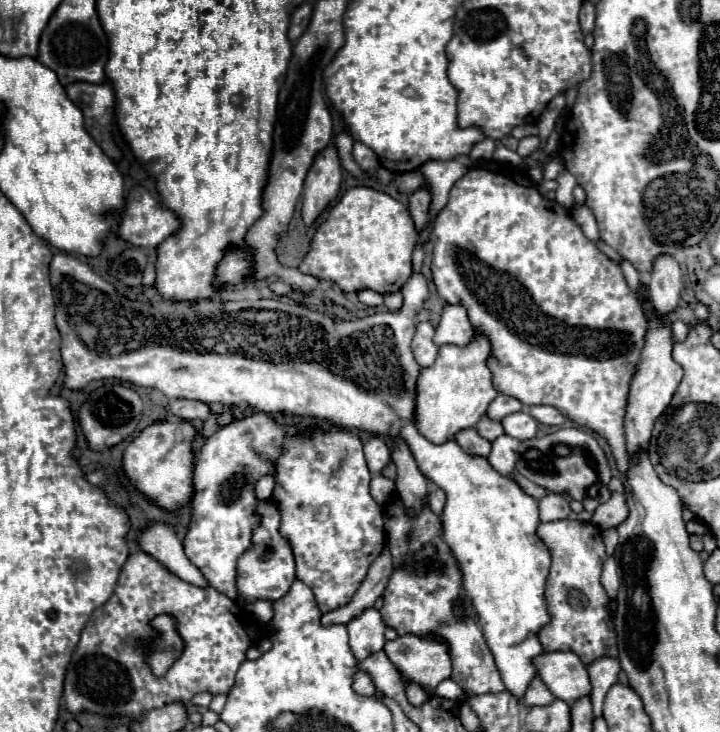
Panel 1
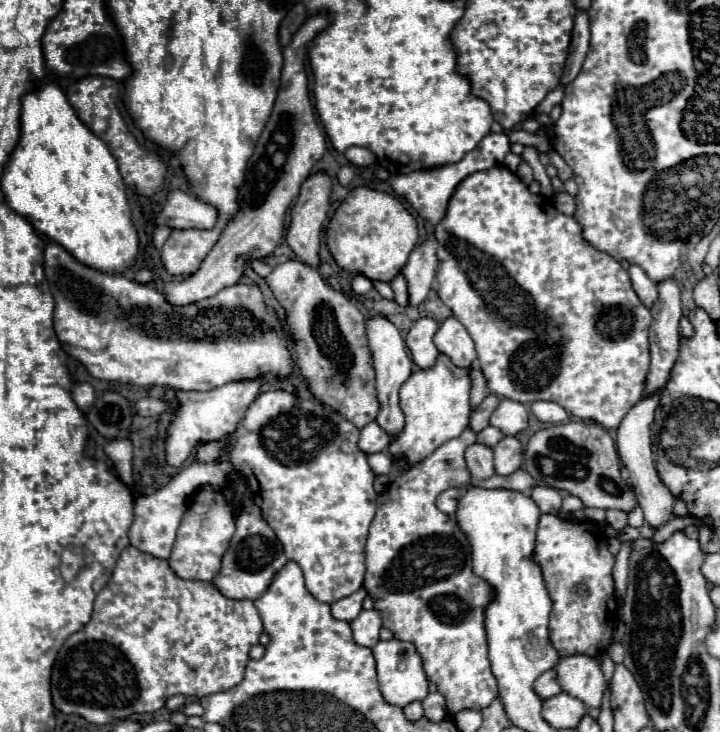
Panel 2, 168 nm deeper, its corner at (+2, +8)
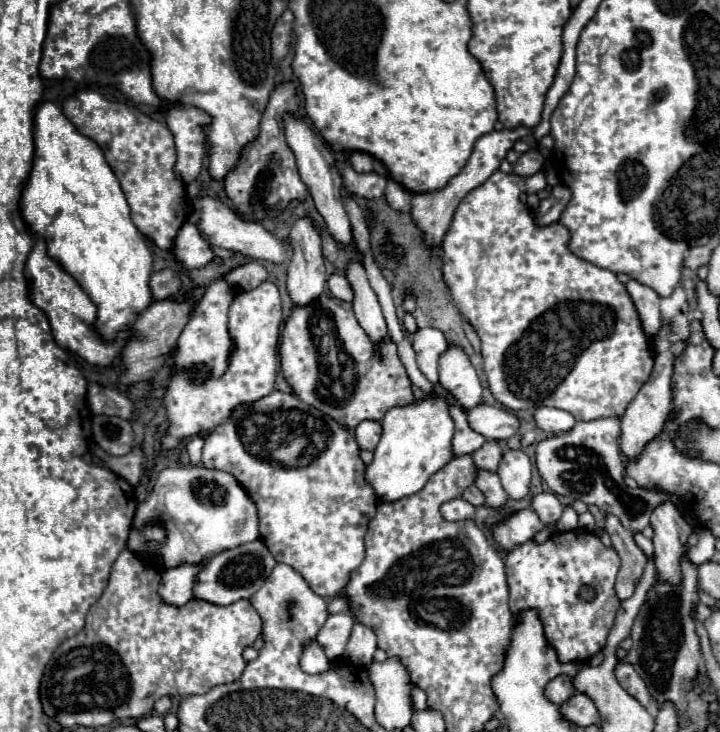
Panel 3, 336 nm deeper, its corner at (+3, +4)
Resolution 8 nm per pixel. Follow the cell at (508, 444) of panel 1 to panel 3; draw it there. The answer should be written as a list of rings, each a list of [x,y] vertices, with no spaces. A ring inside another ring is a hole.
[[[509,450],[503,454],[497,470],[505,492],[513,500],[521,500],[531,492],[531,460],[523,450]]]

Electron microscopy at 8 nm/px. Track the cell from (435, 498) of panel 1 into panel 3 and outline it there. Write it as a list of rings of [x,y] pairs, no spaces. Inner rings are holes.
[[[455,498],[455,500],[449,500],[441,506],[441,516],[449,522],[469,520],[475,516],[475,508],[469,502],[465,502],[463,498]]]

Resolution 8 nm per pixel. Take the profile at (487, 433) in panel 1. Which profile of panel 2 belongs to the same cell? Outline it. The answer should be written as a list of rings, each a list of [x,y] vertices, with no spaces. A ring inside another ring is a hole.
[[[486,426],[484,430],[480,430],[478,432],[478,442],[482,442],[482,444],[486,444],[486,446],[494,446],[496,442],[500,442],[504,438],[504,434],[502,434],[502,430],[498,430],[496,426]]]

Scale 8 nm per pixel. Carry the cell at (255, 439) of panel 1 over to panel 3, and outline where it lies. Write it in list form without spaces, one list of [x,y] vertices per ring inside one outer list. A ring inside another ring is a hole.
[[[181,566],[181,570],[165,570],[161,574],[159,596],[169,606],[183,606],[193,596],[193,578],[203,566]]]

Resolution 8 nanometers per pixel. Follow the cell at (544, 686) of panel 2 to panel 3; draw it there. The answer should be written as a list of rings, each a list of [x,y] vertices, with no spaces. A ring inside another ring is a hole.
[[[565,674],[553,678],[549,682],[549,686],[545,688],[545,696],[553,702],[553,704],[563,704],[567,702],[571,696],[575,694],[575,688],[573,688],[573,680]]]

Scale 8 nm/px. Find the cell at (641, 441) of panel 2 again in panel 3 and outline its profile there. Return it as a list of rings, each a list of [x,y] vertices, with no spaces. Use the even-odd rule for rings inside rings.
[[[665,502],[665,506],[657,506],[657,510],[653,510],[651,526],[655,530],[653,544],[657,582],[679,586],[681,558],[687,552],[687,538],[691,534],[691,526],[685,522],[677,506],[671,502]]]

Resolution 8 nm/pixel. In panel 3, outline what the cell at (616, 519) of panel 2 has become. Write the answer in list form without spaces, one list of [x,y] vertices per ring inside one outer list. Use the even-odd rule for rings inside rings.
[[[609,514],[605,520],[605,530],[609,532],[609,536],[613,540],[613,548],[617,550],[617,554],[621,558],[621,570],[617,574],[615,590],[621,600],[627,600],[635,592],[635,586],[643,574],[647,558],[645,558],[643,550],[635,544],[633,534],[629,534],[629,530],[625,530],[621,526],[619,518]]]

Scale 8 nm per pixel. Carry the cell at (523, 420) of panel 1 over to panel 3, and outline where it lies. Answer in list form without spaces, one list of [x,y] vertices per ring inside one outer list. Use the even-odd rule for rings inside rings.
[[[487,404],[467,410],[467,422],[487,440],[507,440],[519,430],[519,420],[511,412]]]

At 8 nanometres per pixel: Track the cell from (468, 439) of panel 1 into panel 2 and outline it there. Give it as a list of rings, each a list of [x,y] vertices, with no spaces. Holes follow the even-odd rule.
[[[474,442],[464,452],[466,466],[470,470],[470,476],[474,480],[484,480],[494,474],[494,462],[492,462],[492,448]]]

